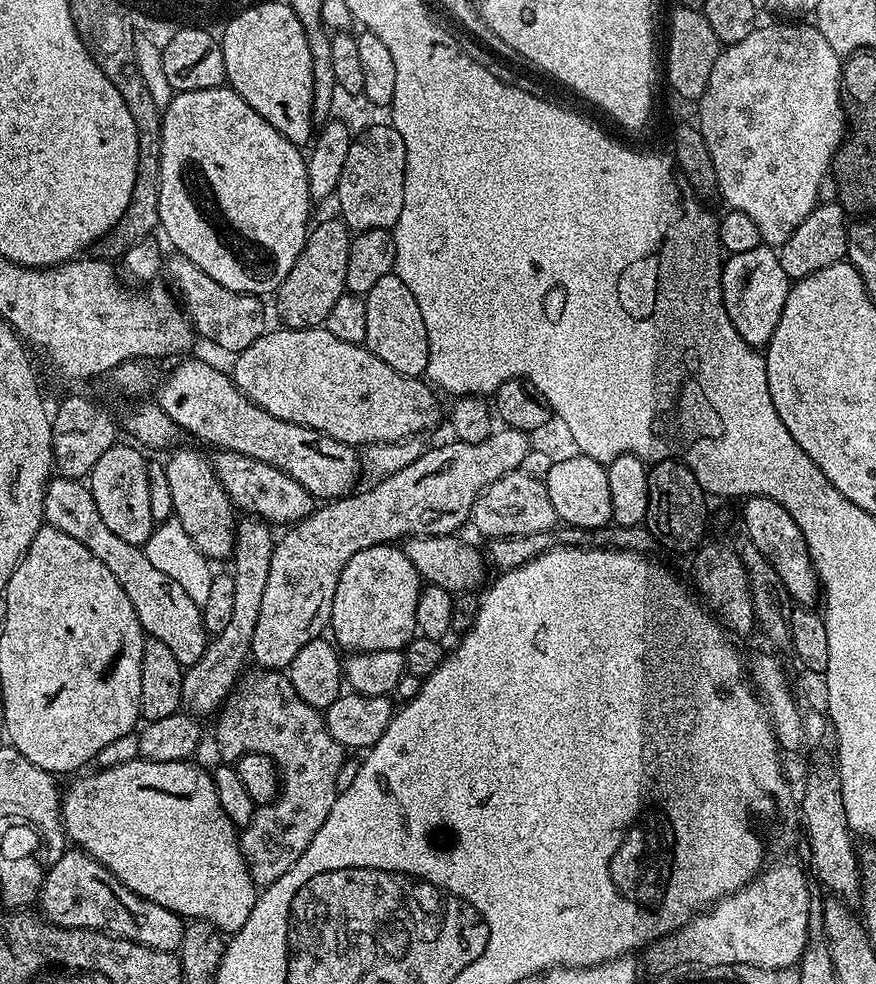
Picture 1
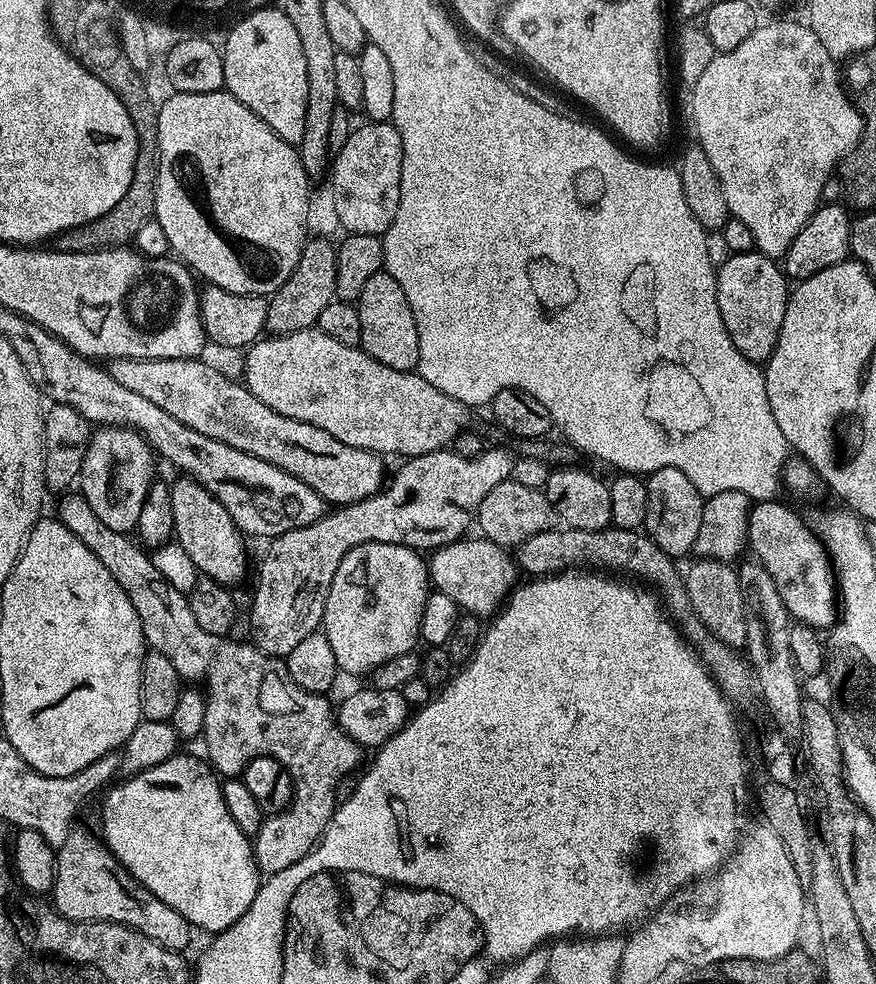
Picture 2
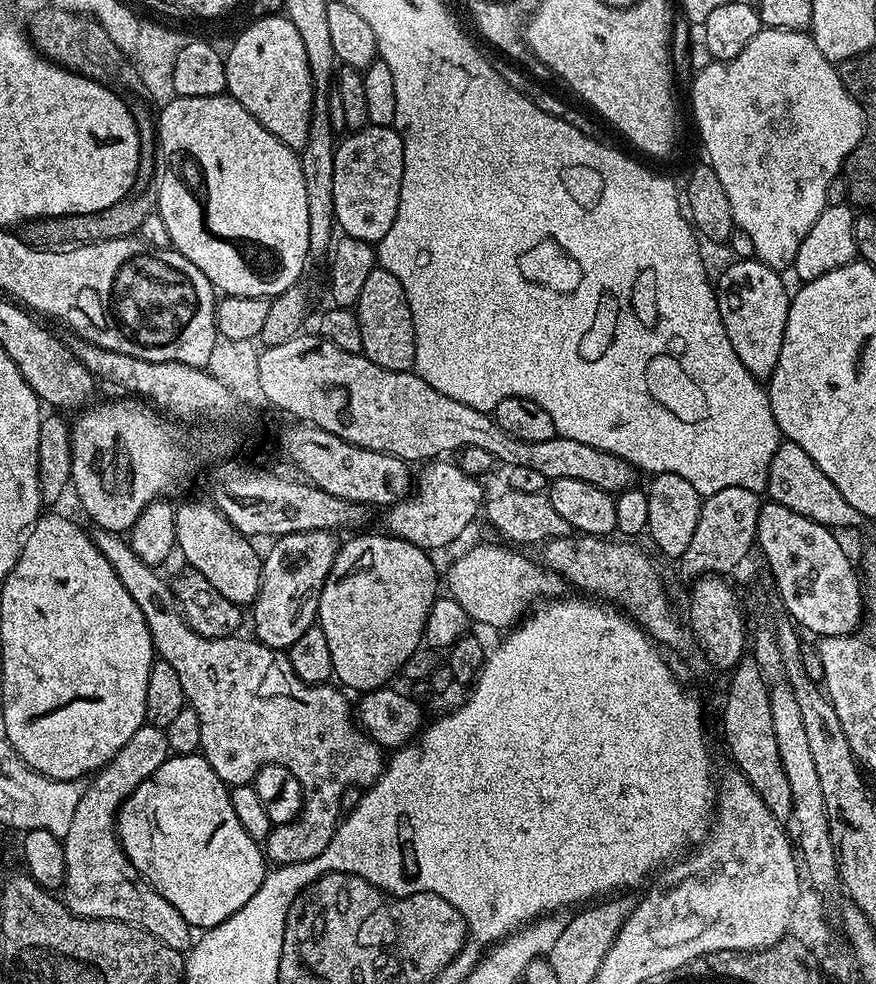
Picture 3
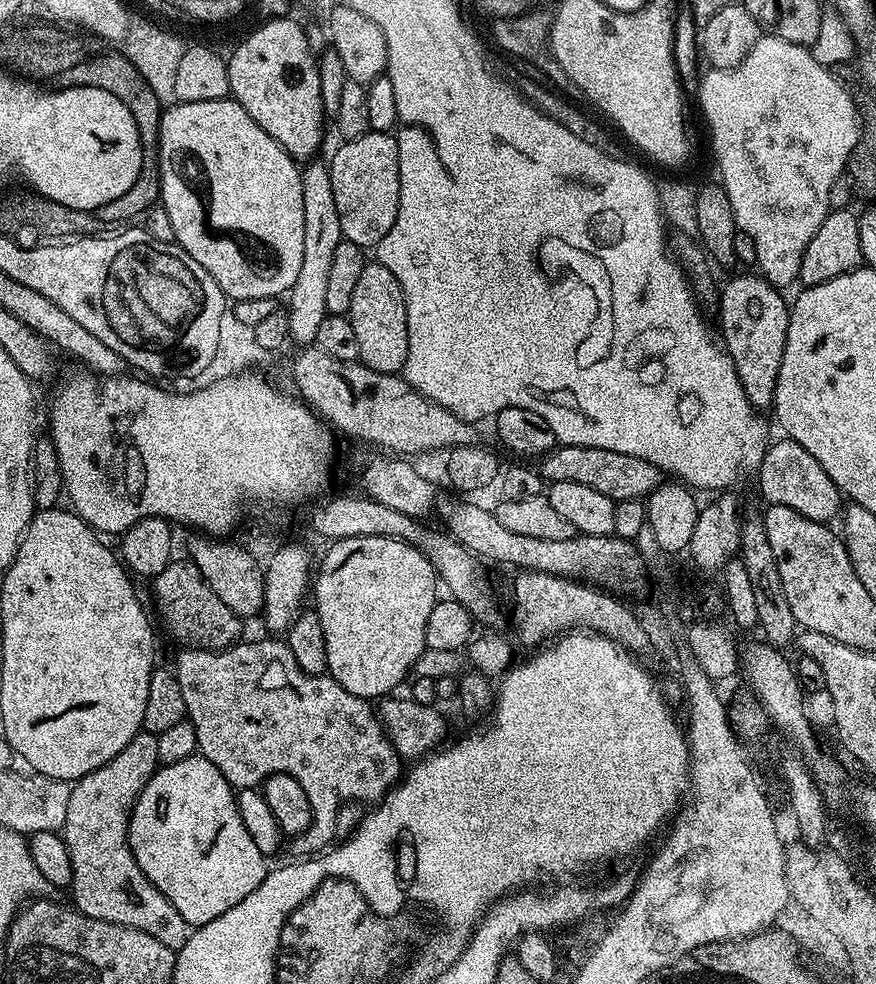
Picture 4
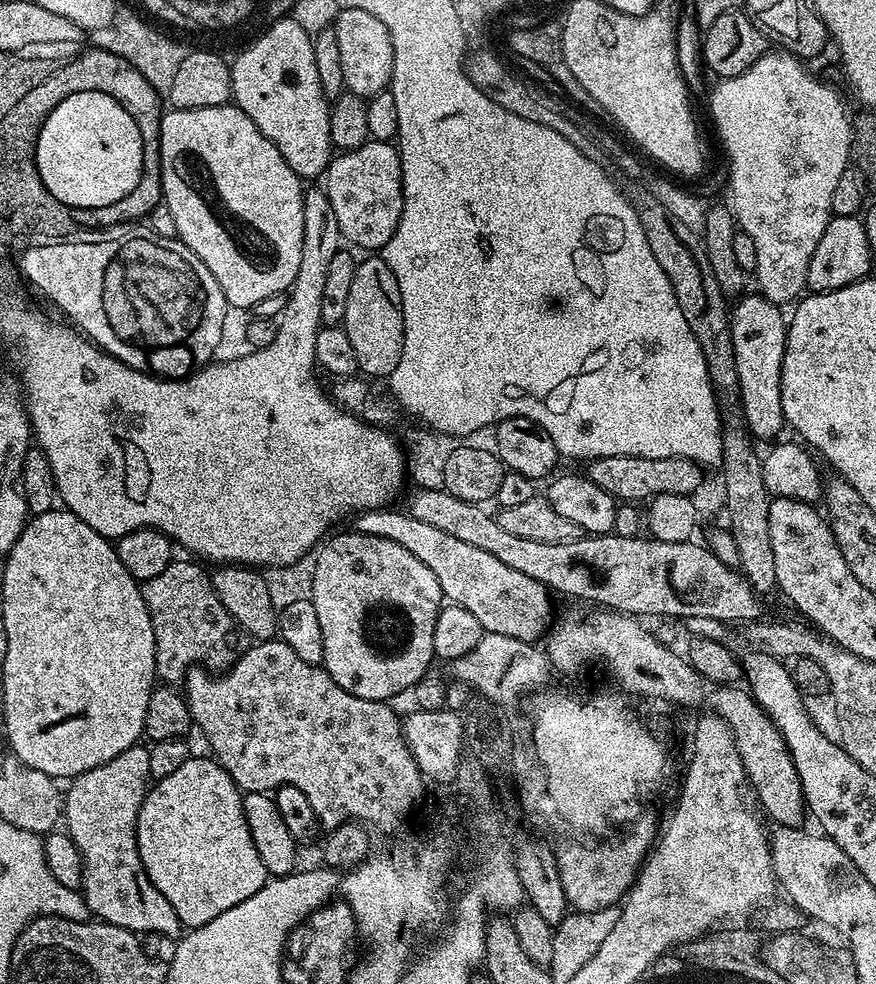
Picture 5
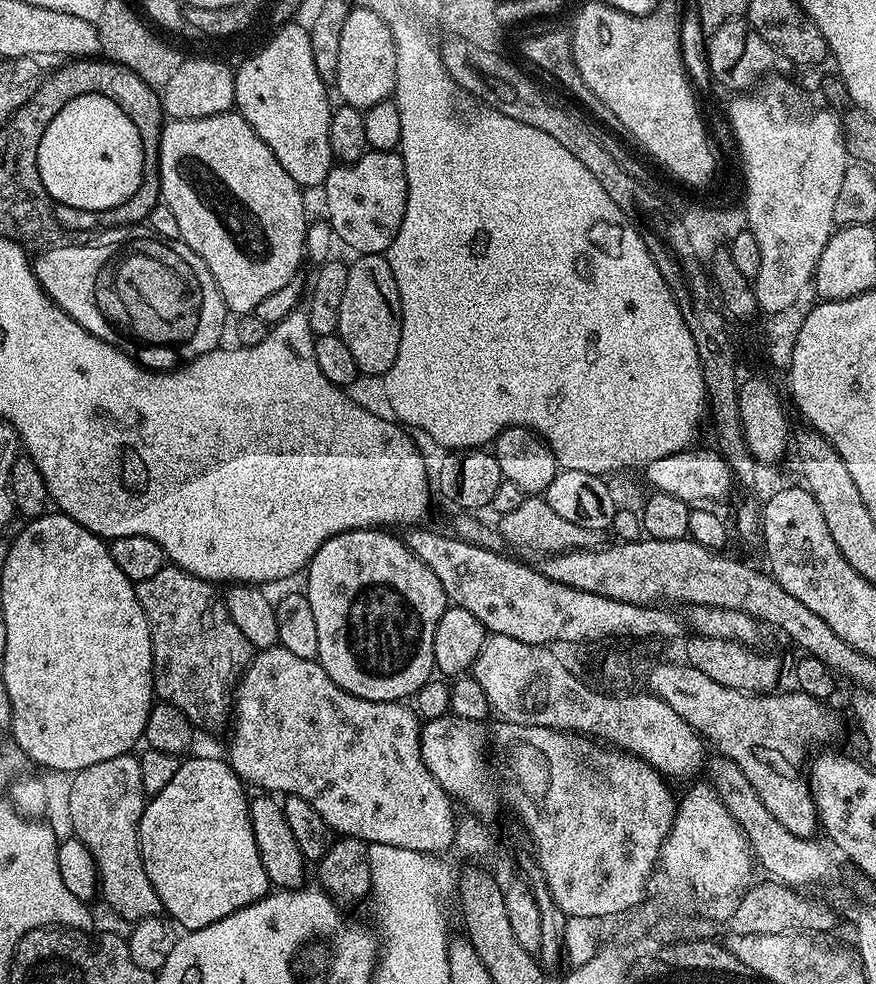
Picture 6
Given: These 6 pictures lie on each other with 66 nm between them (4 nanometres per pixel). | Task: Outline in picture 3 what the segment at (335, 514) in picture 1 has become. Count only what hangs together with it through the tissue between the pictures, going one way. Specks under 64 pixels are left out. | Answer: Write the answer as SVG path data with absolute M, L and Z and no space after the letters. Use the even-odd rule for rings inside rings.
M437 458L425 463L414 480L414 487L403 500L391 505L384 516L387 531L399 540L410 542L425 550L444 548L452 544L472 524L476 515L481 515L486 500L486 491L477 477L466 474L459 463L447 464L447 459ZM299 532L286 534L275 541L268 556L263 557L260 570L260 589L256 601L250 605L252 628L260 643L286 650L294 646L318 620L316 611L324 580L336 557L337 537L331 532Z

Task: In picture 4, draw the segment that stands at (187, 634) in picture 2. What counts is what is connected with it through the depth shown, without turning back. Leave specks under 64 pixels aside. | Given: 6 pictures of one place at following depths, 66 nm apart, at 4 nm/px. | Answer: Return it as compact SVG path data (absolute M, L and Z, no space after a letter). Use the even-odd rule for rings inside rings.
M268 638L272 640L252 640L249 644L245 642L237 642L231 648L222 648L213 650L211 648L190 648L181 647L180 653L176 656L176 665L174 671L178 678L178 687L182 689L182 702L186 702L186 718L194 726L194 734L196 735L196 746L199 755L205 756L210 762L214 762L214 766L218 766L218 770L226 778L226 782L232 785L233 789L241 788L260 788L264 779L273 776L274 773L290 774L290 778L298 778L298 782L302 782L302 790L306 790L306 798L310 798L310 810L312 811L312 821L310 826L300 836L291 837L293 857L304 858L309 854L320 854L325 851L333 843L334 829L336 827L336 815L340 809L340 805L345 800L358 800L361 802L379 802L383 800L385 794L395 788L402 776L402 768L400 772L400 764L402 757L394 750L394 746L388 737L384 734L384 727L380 724L380 717L377 709L372 708L367 699L363 696L355 696L350 694L339 684L338 681L332 679L331 675L308 676L298 666L298 662L294 662L294 654L290 654L287 643L280 638Z

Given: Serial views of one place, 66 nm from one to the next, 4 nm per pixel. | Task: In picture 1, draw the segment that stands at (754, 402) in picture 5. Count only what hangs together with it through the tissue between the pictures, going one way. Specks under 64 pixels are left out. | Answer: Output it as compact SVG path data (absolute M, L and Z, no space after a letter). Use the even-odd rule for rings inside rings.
M761 246L728 256L720 269L720 285L722 302L730 322L734 322L734 330L748 347L763 349L778 327L778 318L782 318L782 306L786 306L790 287L779 255L771 247Z

